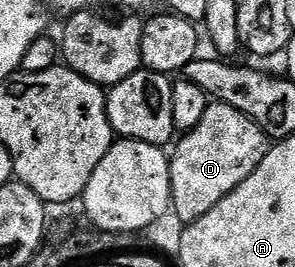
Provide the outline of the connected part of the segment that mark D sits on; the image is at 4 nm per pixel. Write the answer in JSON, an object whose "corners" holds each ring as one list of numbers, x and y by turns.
{"corners":[[210,103,207,114,199,118,199,126,184,133,176,141,177,149,169,156,171,174,171,211,179,214,184,225,194,224,207,214,231,190,235,190,263,162,267,151,267,137,247,114,235,106]]}

